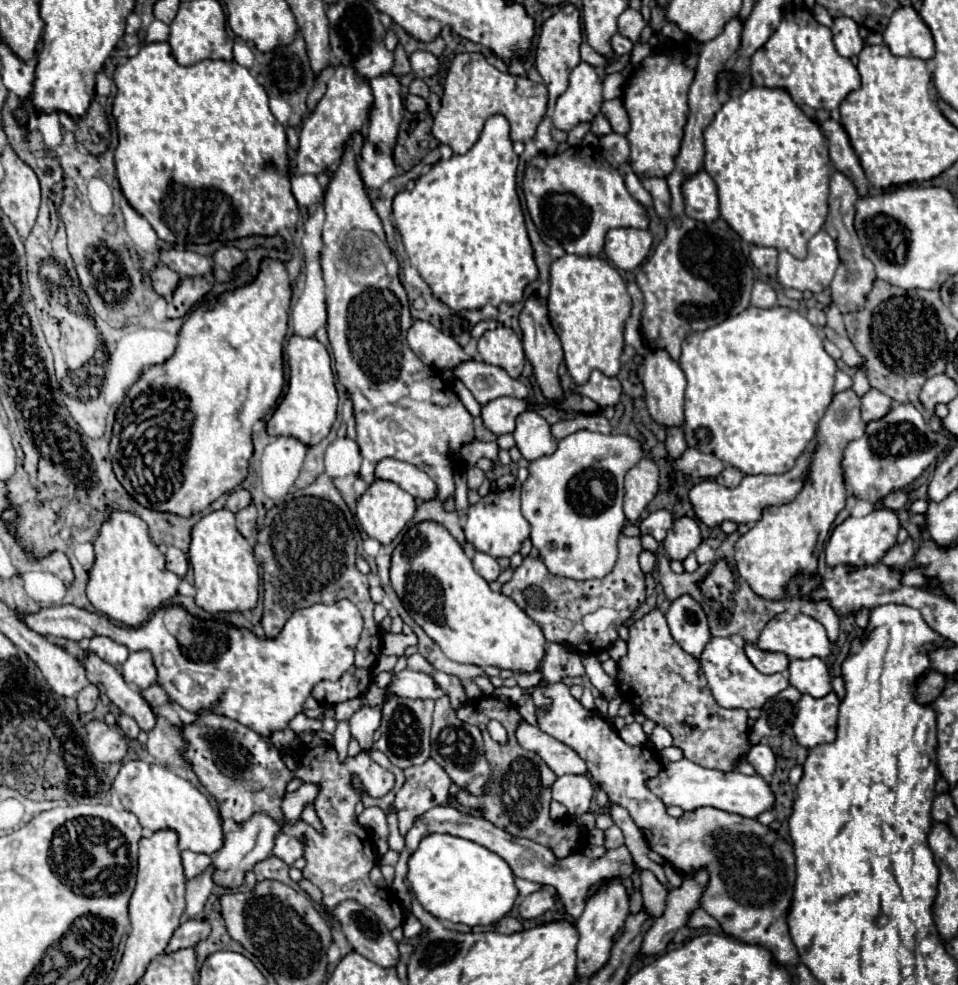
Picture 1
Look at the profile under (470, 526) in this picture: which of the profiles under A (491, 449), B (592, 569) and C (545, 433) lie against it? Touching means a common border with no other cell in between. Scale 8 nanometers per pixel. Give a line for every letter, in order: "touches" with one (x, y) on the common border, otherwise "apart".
A: apart
B: touches (522, 513)
C: apart

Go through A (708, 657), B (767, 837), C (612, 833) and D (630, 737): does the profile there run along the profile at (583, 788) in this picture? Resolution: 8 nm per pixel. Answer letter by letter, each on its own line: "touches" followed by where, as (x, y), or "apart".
A: apart
B: touches (591, 780)
C: apart
D: apart

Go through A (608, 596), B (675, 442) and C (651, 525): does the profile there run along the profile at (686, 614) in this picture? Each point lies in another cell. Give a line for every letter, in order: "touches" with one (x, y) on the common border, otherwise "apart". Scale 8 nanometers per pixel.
A: apart
B: apart
C: apart

